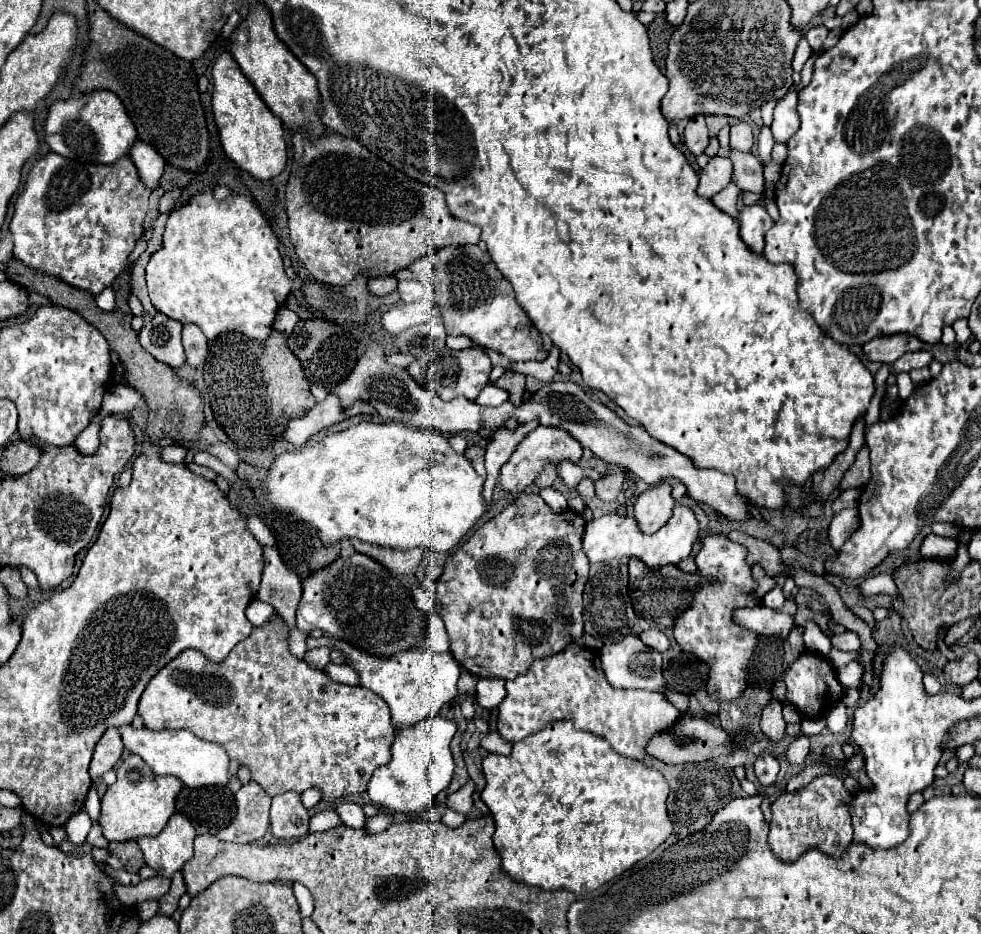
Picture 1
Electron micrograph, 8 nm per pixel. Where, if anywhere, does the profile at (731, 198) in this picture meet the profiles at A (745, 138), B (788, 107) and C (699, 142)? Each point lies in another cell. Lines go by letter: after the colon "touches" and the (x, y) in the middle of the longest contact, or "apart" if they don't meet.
A: apart
B: apart
C: apart

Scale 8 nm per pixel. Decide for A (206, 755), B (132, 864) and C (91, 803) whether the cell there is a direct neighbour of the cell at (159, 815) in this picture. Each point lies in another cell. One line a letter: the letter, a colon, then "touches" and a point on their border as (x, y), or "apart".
A: touches (155, 773)
B: touches (123, 841)
C: touches (99, 809)

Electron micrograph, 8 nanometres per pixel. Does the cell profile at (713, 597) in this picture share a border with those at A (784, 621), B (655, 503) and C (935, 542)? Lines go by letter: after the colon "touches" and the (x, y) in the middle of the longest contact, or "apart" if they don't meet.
A: touches (743, 625)
B: apart
C: apart

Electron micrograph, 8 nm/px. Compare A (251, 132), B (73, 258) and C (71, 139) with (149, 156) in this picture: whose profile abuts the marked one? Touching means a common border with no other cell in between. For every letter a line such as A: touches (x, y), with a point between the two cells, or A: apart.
A: apart
B: touches (139, 174)
C: touches (130, 146)

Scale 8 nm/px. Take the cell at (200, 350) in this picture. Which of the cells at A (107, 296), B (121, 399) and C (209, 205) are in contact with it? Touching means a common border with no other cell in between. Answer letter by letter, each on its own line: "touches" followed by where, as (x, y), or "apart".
A: apart
B: apart
C: touches (199, 328)

